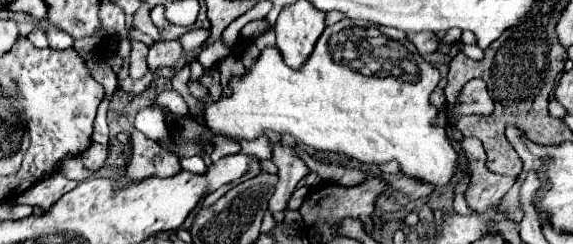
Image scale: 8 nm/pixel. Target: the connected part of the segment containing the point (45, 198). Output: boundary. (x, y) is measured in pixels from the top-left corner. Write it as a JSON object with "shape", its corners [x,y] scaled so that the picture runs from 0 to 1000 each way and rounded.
{"shape":[[[98,705],[98,713],[80,721],[56,770],[49,770],[42,795],[35,795],[28,811],[28,836],[52,836],[52,844],[66,844],[77,869],[84,869],[91,836],[98,836],[98,820],[105,820],[115,787],[133,770],[133,754],[136,746],[112,730],[108,705]]]}

